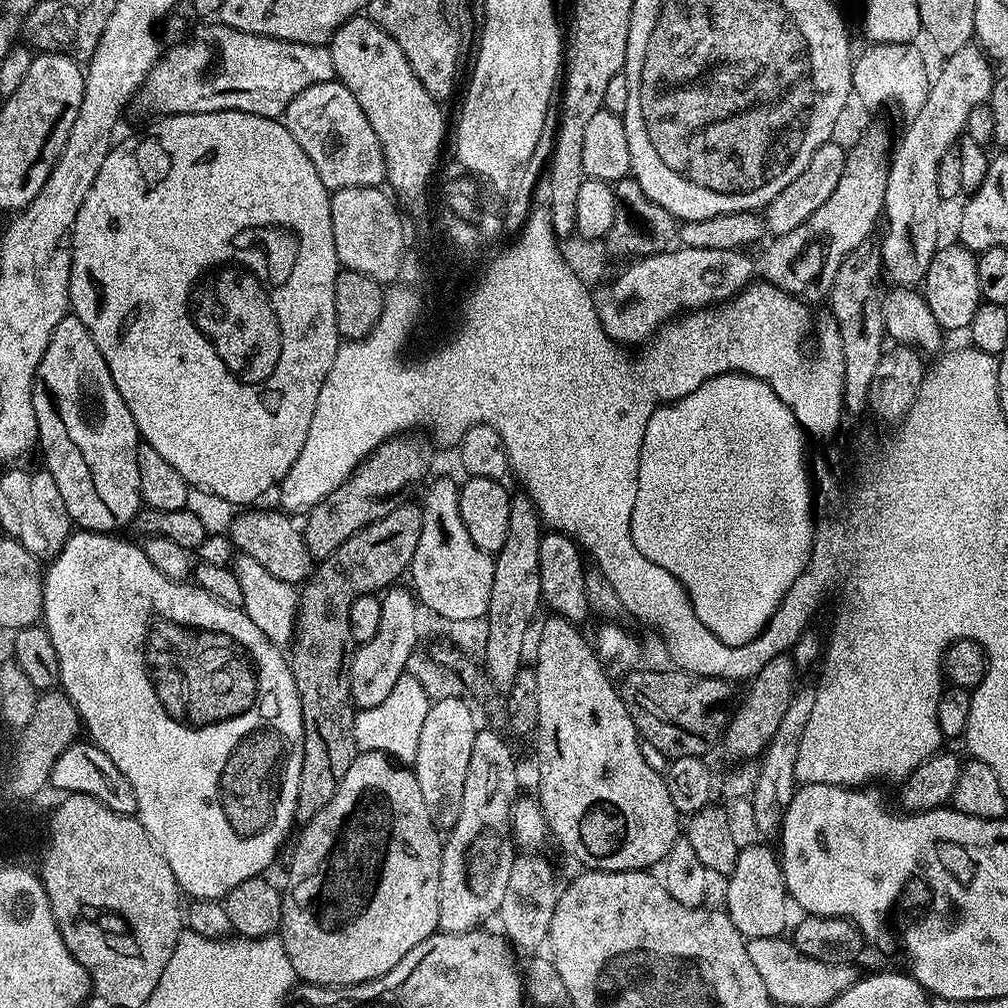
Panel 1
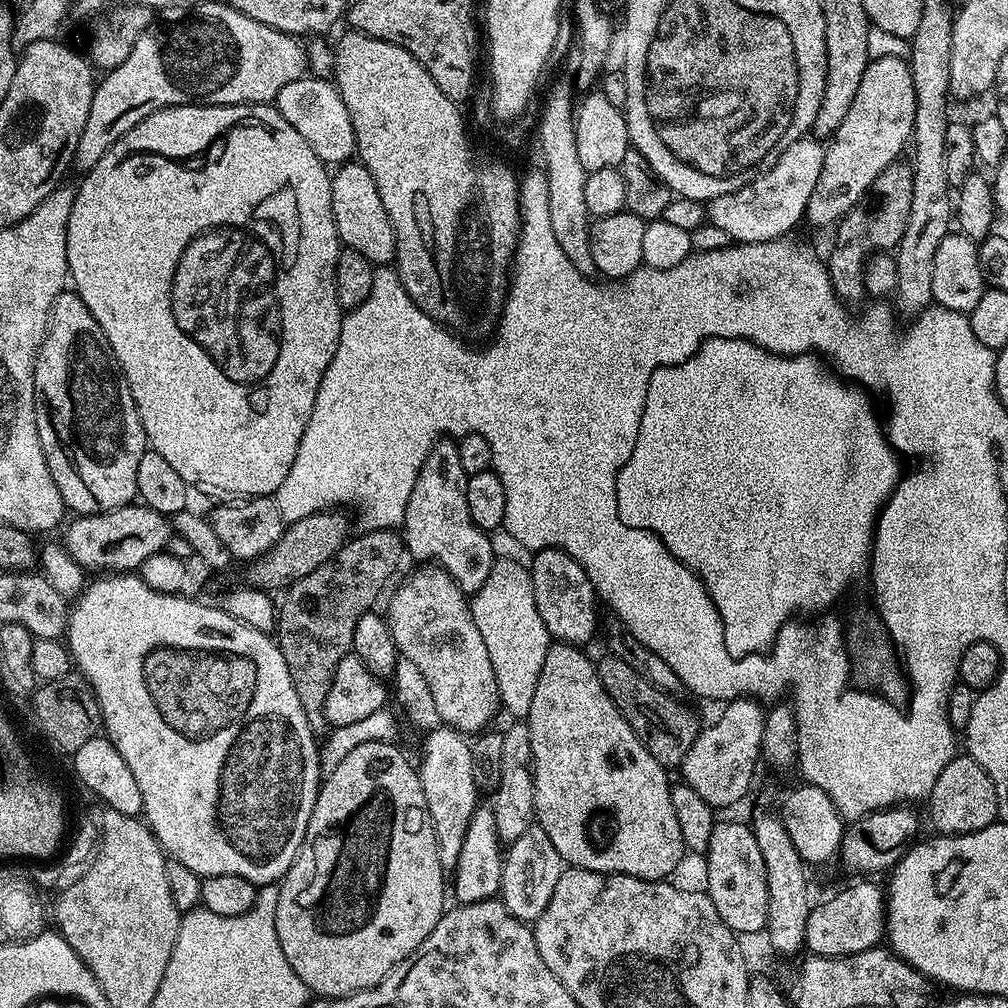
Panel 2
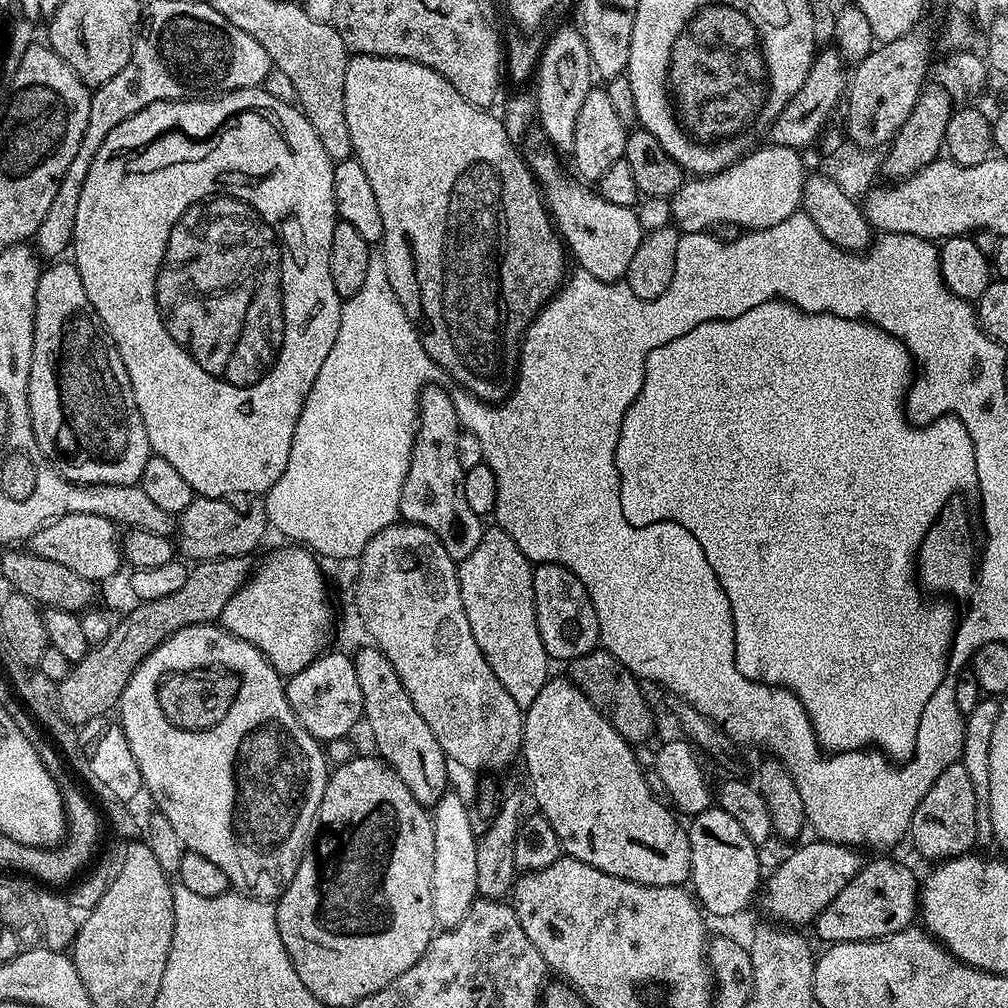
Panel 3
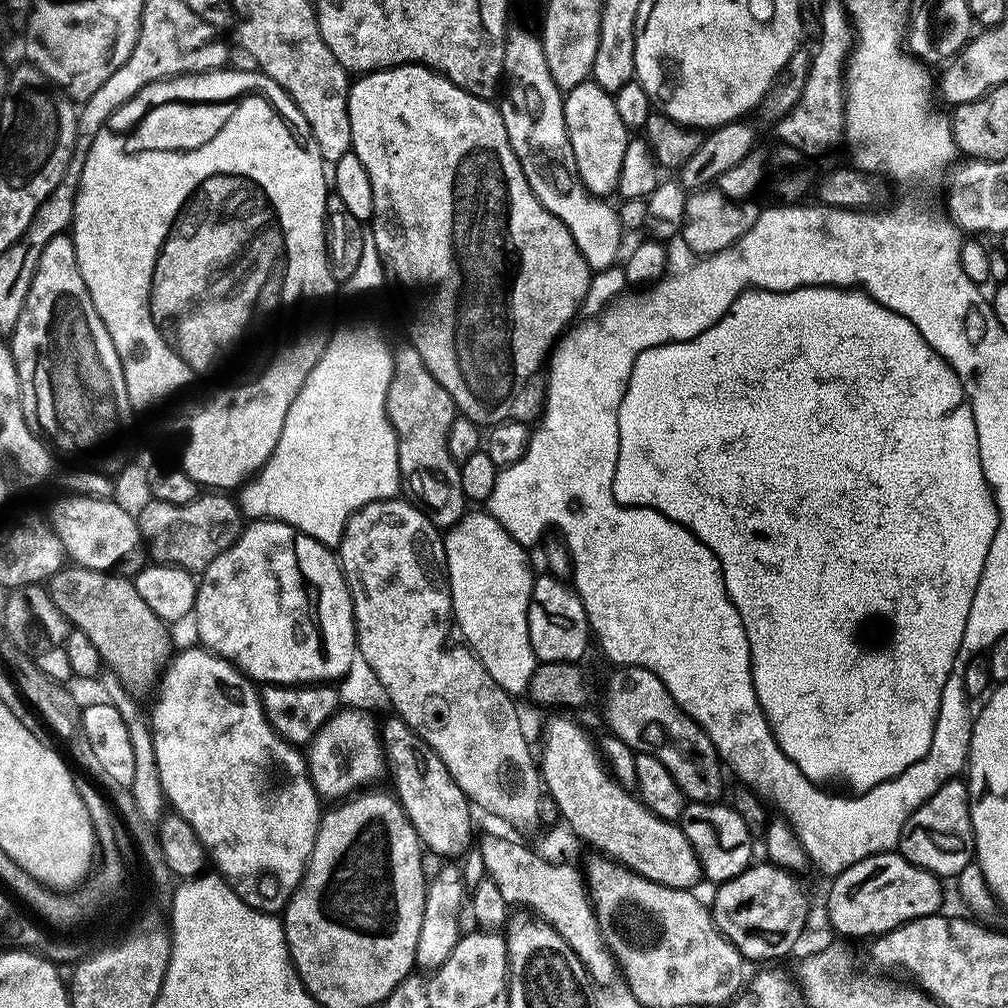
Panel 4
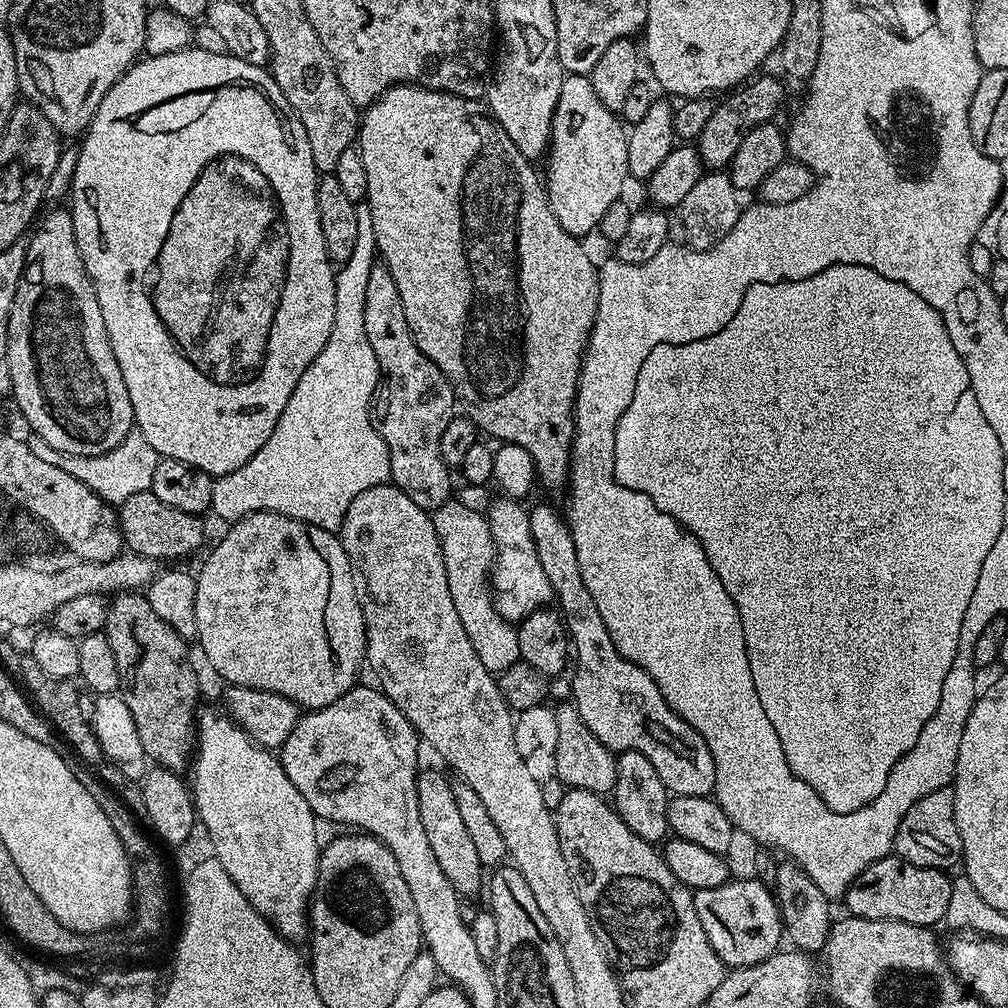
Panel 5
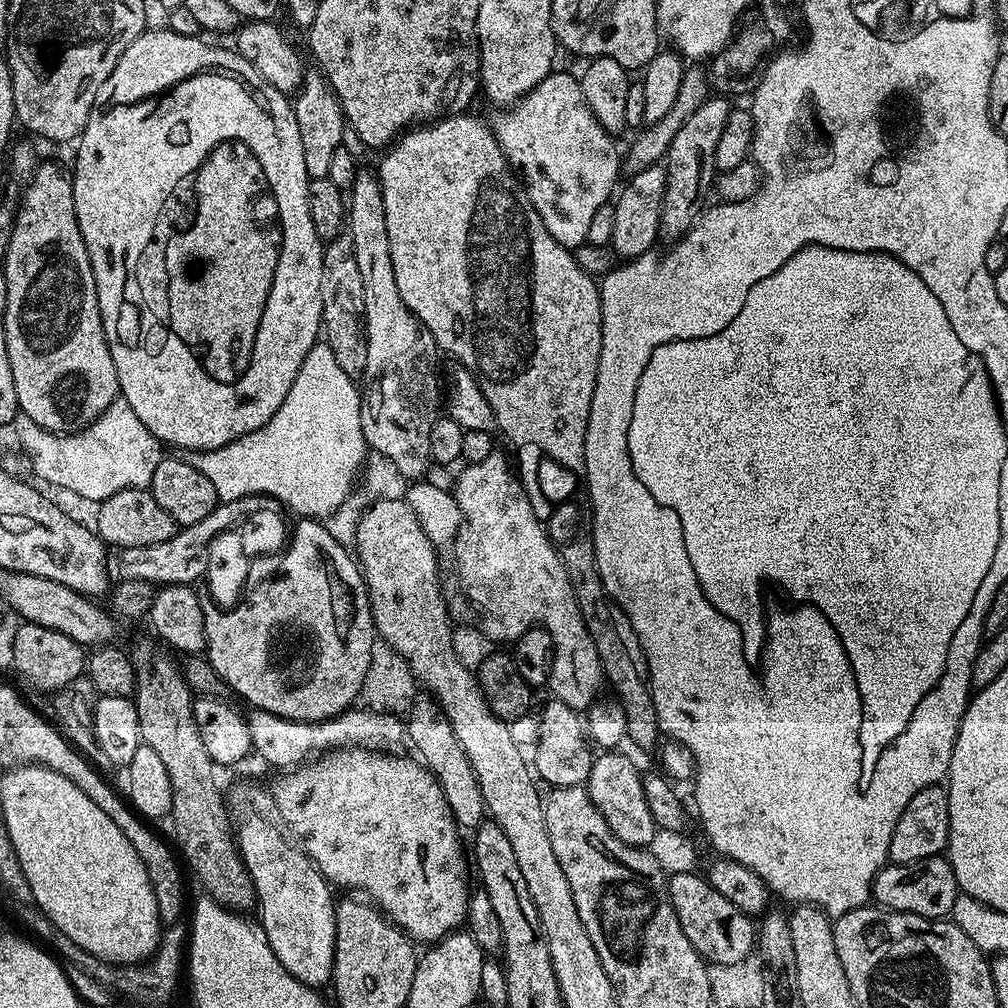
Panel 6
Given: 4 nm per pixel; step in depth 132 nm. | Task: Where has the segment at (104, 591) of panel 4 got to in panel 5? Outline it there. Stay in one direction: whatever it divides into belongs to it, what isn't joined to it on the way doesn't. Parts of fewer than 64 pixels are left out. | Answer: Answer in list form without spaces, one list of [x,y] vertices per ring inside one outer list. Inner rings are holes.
[[[127,591],[113,595],[108,606],[108,617],[104,623],[103,634],[110,642],[110,650],[114,650],[114,658],[118,661],[118,674],[120,675],[119,691],[122,693],[126,706],[130,706],[130,714],[134,714],[134,727],[138,730],[138,739],[142,741],[142,750],[145,756],[153,765],[161,768],[168,768],[177,774],[183,773],[189,767],[190,757],[194,752],[194,737],[196,734],[196,725],[198,723],[198,709],[200,704],[200,684],[196,681],[196,672],[192,669],[192,660],[188,657],[189,641],[183,640],[170,626],[166,626],[166,622],[162,622],[162,618],[158,618],[158,614],[154,614],[154,609],[150,607],[147,595],[141,594],[139,591]]]

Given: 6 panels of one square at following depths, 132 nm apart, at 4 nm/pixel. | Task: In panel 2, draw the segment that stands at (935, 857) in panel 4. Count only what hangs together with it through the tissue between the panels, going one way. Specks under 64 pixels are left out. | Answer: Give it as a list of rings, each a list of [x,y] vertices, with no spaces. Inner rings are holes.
[[[957,754],[953,756],[950,762],[946,762],[946,770],[938,774],[938,782],[928,792],[926,805],[928,804],[928,820],[932,823],[932,832],[941,836],[961,836],[982,830],[986,826],[997,823],[996,806],[998,799],[996,797],[996,787],[989,779],[986,770],[979,766],[967,754]]]

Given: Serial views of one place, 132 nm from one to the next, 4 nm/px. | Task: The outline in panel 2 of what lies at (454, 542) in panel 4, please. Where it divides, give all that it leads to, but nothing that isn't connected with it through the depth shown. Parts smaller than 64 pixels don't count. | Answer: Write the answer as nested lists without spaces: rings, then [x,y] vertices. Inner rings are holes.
[[[510,558],[495,559],[487,580],[473,593],[469,608],[492,662],[501,707],[514,715],[512,717],[515,719],[525,719],[552,644],[534,602],[531,571]]]

